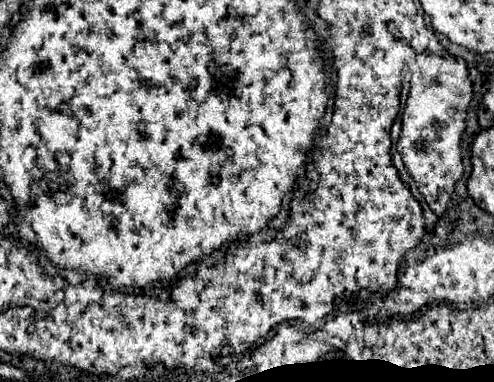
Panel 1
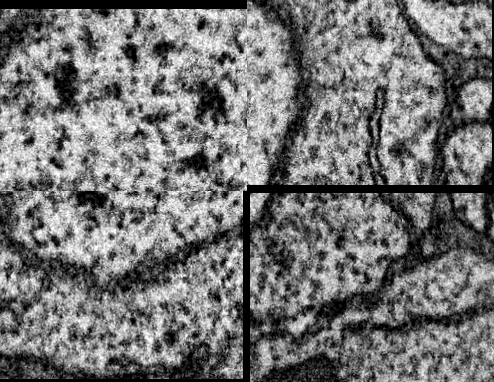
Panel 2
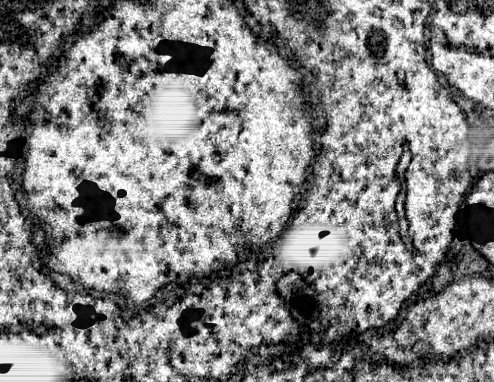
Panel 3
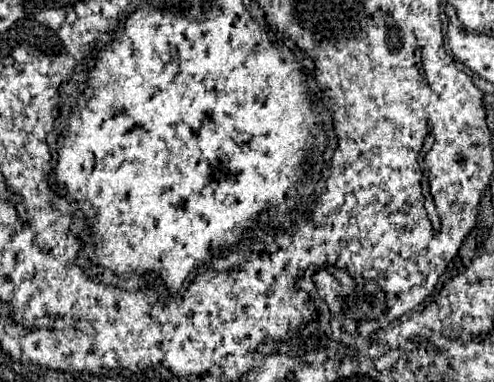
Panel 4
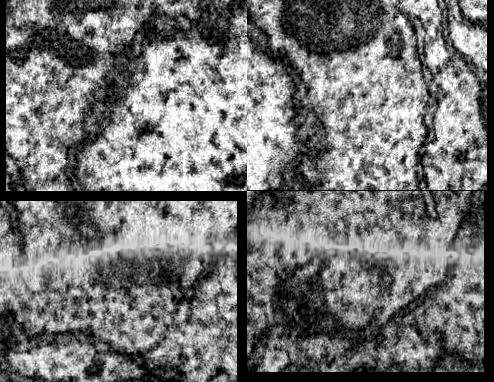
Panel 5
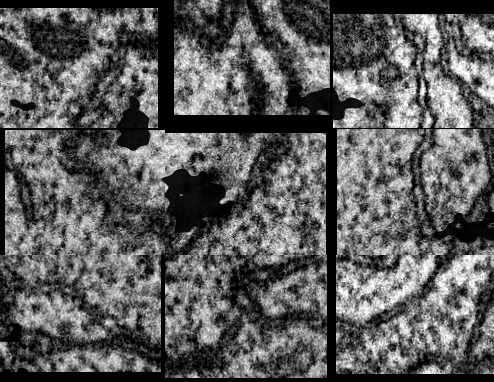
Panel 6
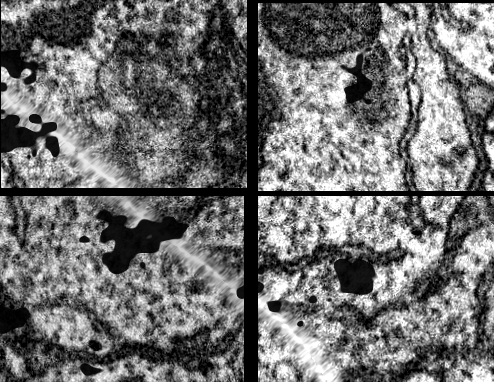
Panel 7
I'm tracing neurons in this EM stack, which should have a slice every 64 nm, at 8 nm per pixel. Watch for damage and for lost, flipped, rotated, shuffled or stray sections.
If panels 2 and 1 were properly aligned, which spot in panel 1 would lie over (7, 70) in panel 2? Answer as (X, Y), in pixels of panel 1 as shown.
(26, 54)

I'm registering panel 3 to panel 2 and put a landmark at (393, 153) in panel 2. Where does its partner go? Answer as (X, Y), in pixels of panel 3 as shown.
(420, 203)

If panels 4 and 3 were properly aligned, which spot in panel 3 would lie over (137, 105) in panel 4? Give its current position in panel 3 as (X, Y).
(116, 107)

